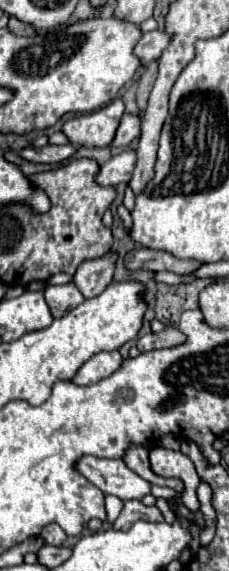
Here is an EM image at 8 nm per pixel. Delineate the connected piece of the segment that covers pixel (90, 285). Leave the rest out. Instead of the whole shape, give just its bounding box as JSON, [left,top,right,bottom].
[73,253,117,299]

